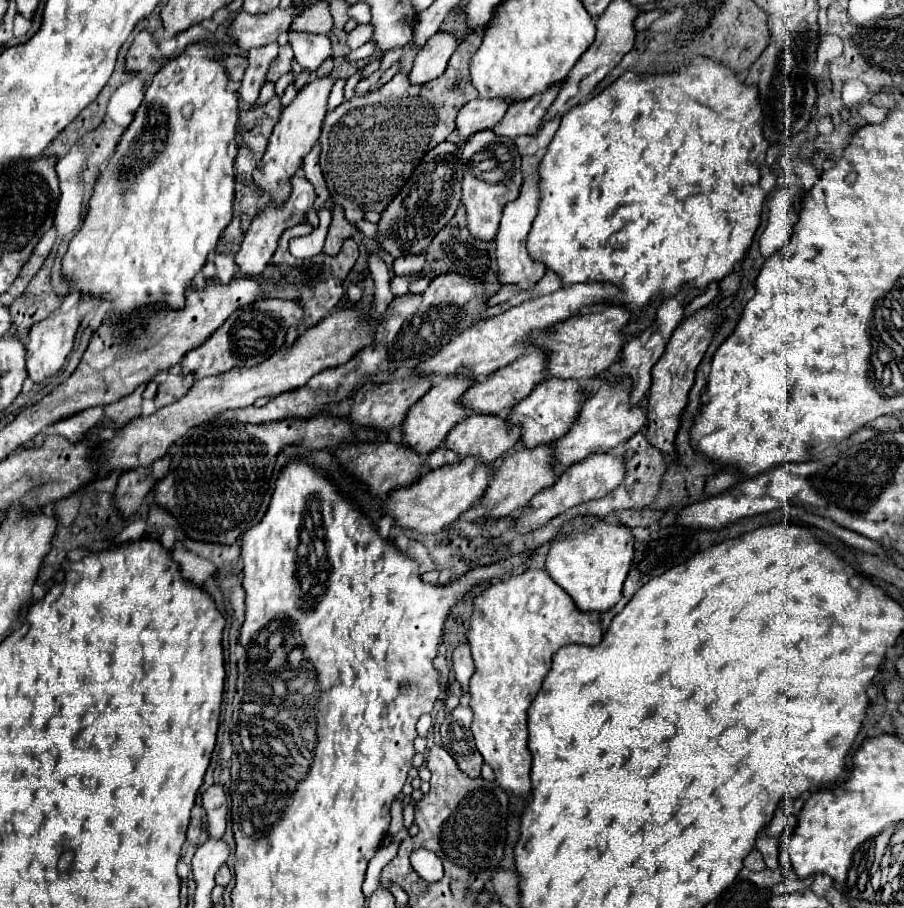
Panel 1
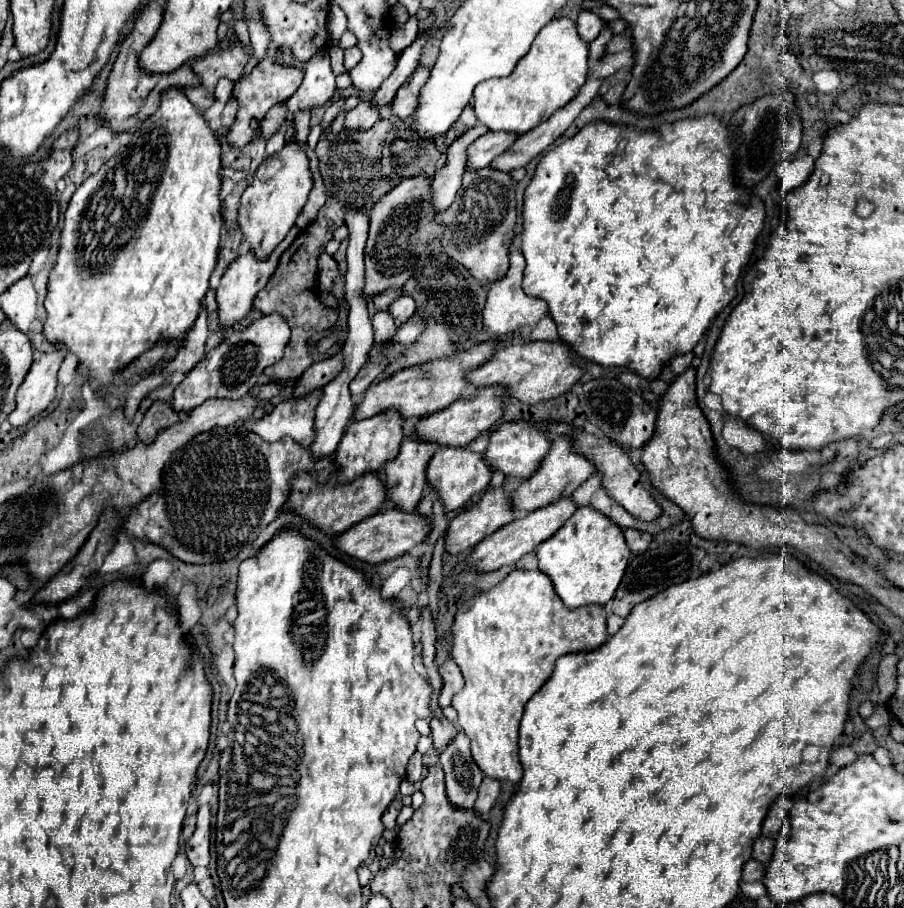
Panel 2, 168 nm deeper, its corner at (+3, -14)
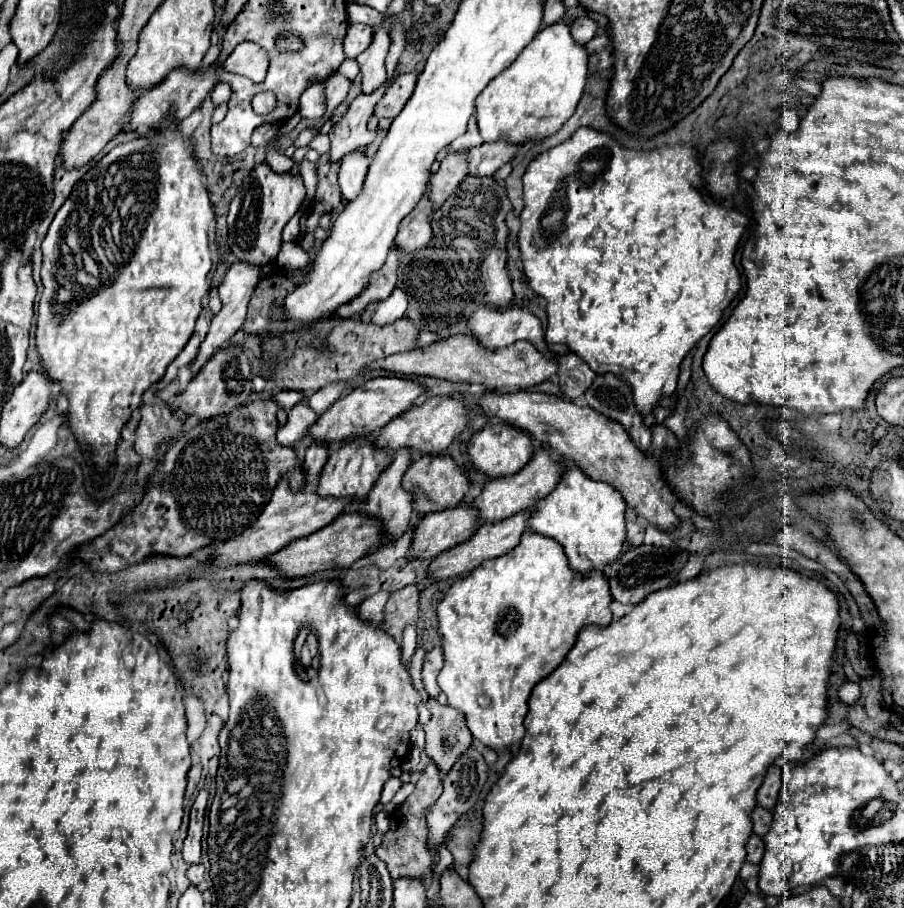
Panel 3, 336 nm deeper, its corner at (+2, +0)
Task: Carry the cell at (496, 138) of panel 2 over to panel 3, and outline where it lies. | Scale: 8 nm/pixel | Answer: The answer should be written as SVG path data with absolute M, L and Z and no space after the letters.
M461 150L461 152L453 152L447 154L441 160L441 168L437 174L433 174L433 188L431 188L431 202L433 208L441 208L441 204L445 202L445 198L449 198L449 194L457 188L457 184L467 176L467 166L469 166L469 150Z

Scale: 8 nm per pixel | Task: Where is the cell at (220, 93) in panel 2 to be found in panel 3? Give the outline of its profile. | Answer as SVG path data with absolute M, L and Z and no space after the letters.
M217 84L215 90L211 92L211 98L213 98L215 104L223 104L223 102L227 102L229 96L231 96L231 86L229 86L229 84Z

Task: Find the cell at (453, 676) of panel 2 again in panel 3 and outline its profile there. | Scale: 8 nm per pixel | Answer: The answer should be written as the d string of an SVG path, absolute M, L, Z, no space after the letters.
M435 646L431 652L427 652L423 664L423 684L431 698L437 698L441 692L437 686L437 674L441 672L441 668L443 668L443 648Z

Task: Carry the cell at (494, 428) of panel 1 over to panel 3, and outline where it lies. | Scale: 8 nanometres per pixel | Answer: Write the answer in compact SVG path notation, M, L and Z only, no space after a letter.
M425 454L407 468L407 472L403 476L403 486L417 500L415 510L419 514L429 514L429 512L445 510L449 506L457 506L463 500L463 496L467 494L471 482L469 482L467 472L463 468L459 468L459 464L451 456L441 454L441 458L437 458L433 454Z

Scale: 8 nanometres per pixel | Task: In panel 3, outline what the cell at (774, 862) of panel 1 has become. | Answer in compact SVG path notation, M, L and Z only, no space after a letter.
M757 806L755 808L755 814L753 814L753 824L755 824L755 834L757 836L765 836L769 830L771 830L771 824L773 824L773 814L771 812L767 812L765 808L761 808L761 806Z

